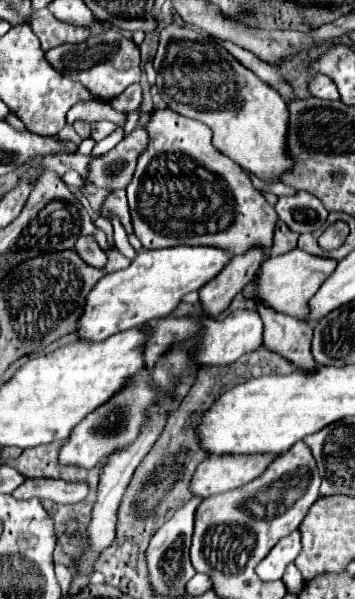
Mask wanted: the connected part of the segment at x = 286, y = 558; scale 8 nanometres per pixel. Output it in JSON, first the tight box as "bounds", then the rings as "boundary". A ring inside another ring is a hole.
{"bounds":[257,530,301,580],"boundary":[[[295,530],[289,536],[285,536],[279,544],[273,546],[273,550],[267,554],[267,558],[257,566],[257,574],[261,580],[281,580],[285,568],[289,562],[297,558],[301,552],[301,532]]]}

